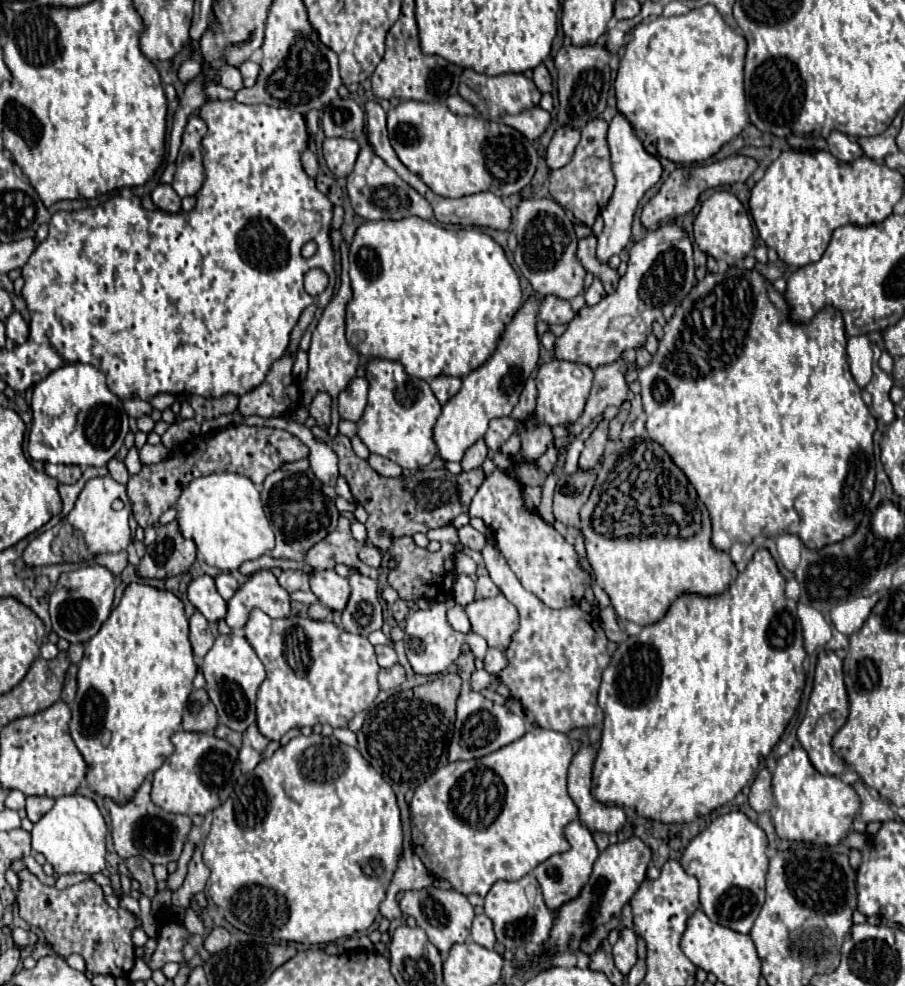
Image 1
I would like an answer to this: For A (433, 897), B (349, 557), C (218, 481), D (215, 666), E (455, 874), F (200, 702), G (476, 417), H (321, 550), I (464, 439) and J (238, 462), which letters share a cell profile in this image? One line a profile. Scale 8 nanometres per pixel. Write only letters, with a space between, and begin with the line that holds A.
A
B H
C
D
E
F
G I
J

